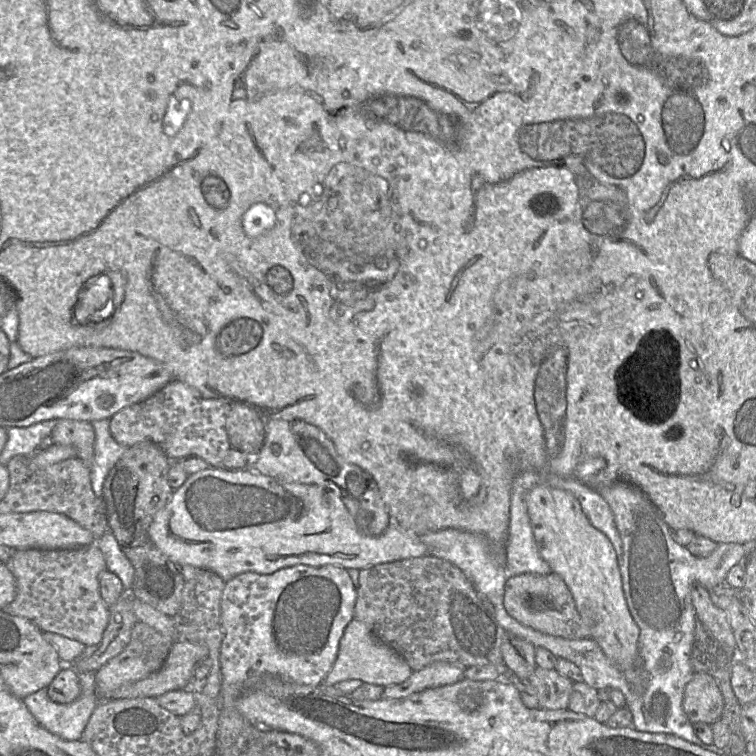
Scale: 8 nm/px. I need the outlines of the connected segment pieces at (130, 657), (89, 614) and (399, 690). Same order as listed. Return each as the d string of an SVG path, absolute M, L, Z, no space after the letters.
M138 622L134 625L126 648L96 672L96 691L101 700L110 700L112 693L123 685L144 679L157 672L166 661L174 642L150 627Z
M96 543L69 549L15 550L6 566L15 578L16 596L1 611L31 621L42 632L62 635L86 647L100 644L110 611L99 591L99 576L107 567Z
M445 661L433 662L419 670L412 671L403 682L385 686L381 698L402 698L425 689L454 683L463 677L466 668L463 665Z

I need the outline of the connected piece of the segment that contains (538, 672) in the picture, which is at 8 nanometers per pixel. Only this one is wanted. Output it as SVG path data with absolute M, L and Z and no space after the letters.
M536 667L528 678L535 688L540 708L547 710L567 709L573 689L573 681L556 669Z

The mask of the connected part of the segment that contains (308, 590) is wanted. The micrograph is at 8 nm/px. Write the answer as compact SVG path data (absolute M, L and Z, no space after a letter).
M295 565L280 569L273 574L262 575L254 572L245 572L225 582L221 598L221 620L223 626L223 640L220 649L220 669L221 669L221 690L219 695L219 719L217 731L217 749L226 750L233 745L242 732L250 724L238 711L237 701L239 697L249 688L255 685L264 676L275 676L281 680L304 686L317 686L331 670L338 654L339 644L344 630L349 622L354 618L354 607L357 596L357 589L351 580L347 569L336 565L308 566Z

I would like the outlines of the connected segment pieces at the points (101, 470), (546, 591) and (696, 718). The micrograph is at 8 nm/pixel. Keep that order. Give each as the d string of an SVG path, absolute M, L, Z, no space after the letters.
M110 419L92 423L95 433L94 462L91 469L91 487L98 498L103 496L103 484L117 461L128 449L116 442L110 432Z
M554 572L546 575L525 573L509 576L504 587L503 602L511 617L542 633L565 639L591 637L591 631L579 614L568 586Z
M695 672L684 689L682 708L692 724L703 722L712 725L721 718L723 697L716 680L707 673Z

